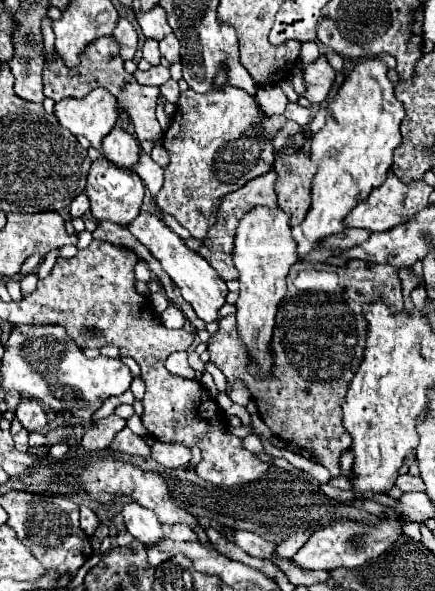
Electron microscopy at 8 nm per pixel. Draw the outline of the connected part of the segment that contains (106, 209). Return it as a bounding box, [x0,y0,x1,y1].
[84,159,144,225]

